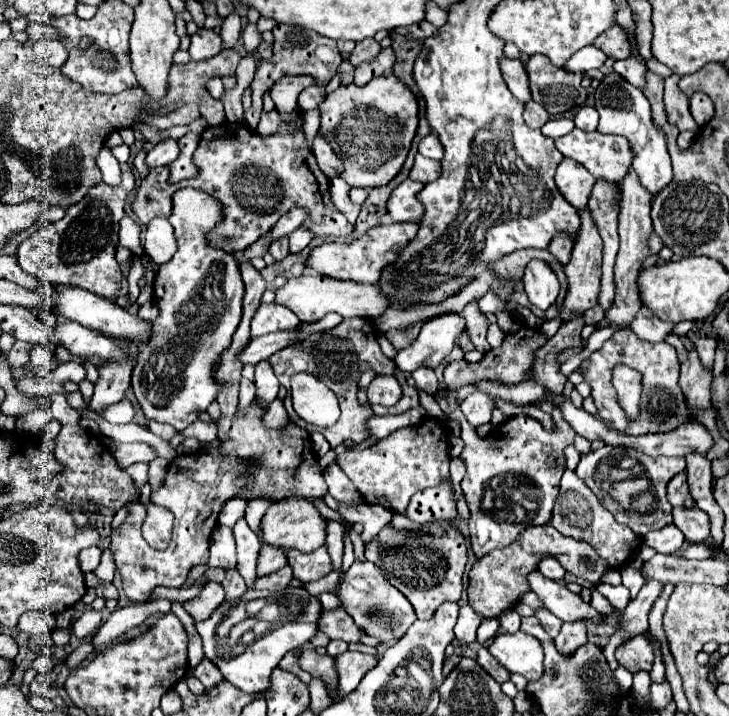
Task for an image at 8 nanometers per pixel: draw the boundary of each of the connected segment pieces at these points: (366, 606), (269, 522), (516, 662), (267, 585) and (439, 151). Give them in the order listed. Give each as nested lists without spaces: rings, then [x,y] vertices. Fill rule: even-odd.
[[[355,561],[349,567],[349,571],[343,573],[339,587],[335,589],[335,595],[341,607],[355,619],[357,627],[367,635],[381,639],[381,643],[397,641],[417,619],[411,603],[403,597],[403,593],[395,591],[395,587],[391,587],[391,583],[387,583],[379,569],[373,567],[373,563],[369,561]]]
[[[287,497],[281,499],[277,503],[273,503],[267,513],[263,515],[263,541],[269,545],[277,545],[277,547],[285,547],[285,549],[297,549],[303,553],[315,551],[321,545],[325,545],[325,537],[327,537],[327,529],[325,529],[327,519],[319,513],[319,509],[313,505],[313,501],[309,499],[301,499],[301,497]]]
[[[527,633],[497,635],[489,651],[509,673],[519,673],[527,681],[537,681],[545,673],[541,643]]]
[[[285,565],[283,569],[271,573],[271,575],[263,575],[257,579],[255,589],[267,589],[267,591],[281,591],[283,587],[287,587],[293,579],[293,571],[289,565]]]
[[[435,133],[427,135],[425,139],[421,139],[419,143],[419,153],[429,157],[429,159],[435,159],[435,161],[441,161],[443,159],[443,145],[439,143],[439,137]]]

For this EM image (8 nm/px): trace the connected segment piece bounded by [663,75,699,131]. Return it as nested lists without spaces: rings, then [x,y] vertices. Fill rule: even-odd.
[[[671,75],[665,79],[665,111],[669,123],[677,125],[679,131],[699,131],[697,123],[693,123],[693,117],[689,113],[689,97],[677,87],[679,77]]]

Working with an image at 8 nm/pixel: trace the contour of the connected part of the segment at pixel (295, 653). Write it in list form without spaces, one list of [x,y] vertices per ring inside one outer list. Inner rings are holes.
[[[293,649],[289,651],[283,659],[279,662],[279,667],[286,671],[289,671],[295,675],[297,675],[304,683],[309,684],[312,680],[311,675],[309,673],[304,672],[299,664],[298,664],[298,657],[301,653],[301,649]]]

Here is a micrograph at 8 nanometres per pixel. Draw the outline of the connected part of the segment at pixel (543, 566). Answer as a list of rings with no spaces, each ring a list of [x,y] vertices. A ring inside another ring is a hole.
[[[545,557],[541,563],[539,563],[539,571],[547,577],[547,579],[553,579],[553,581],[561,581],[565,577],[565,569],[559,565],[557,559],[553,557]]]

